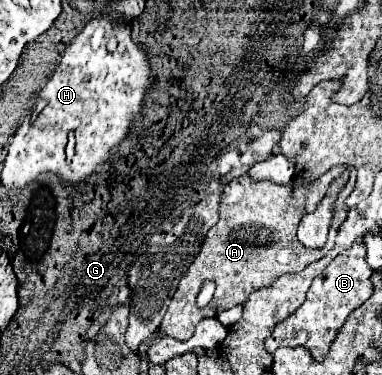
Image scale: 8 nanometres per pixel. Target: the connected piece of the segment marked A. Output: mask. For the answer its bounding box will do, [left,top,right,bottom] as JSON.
[160,165,356,341]

